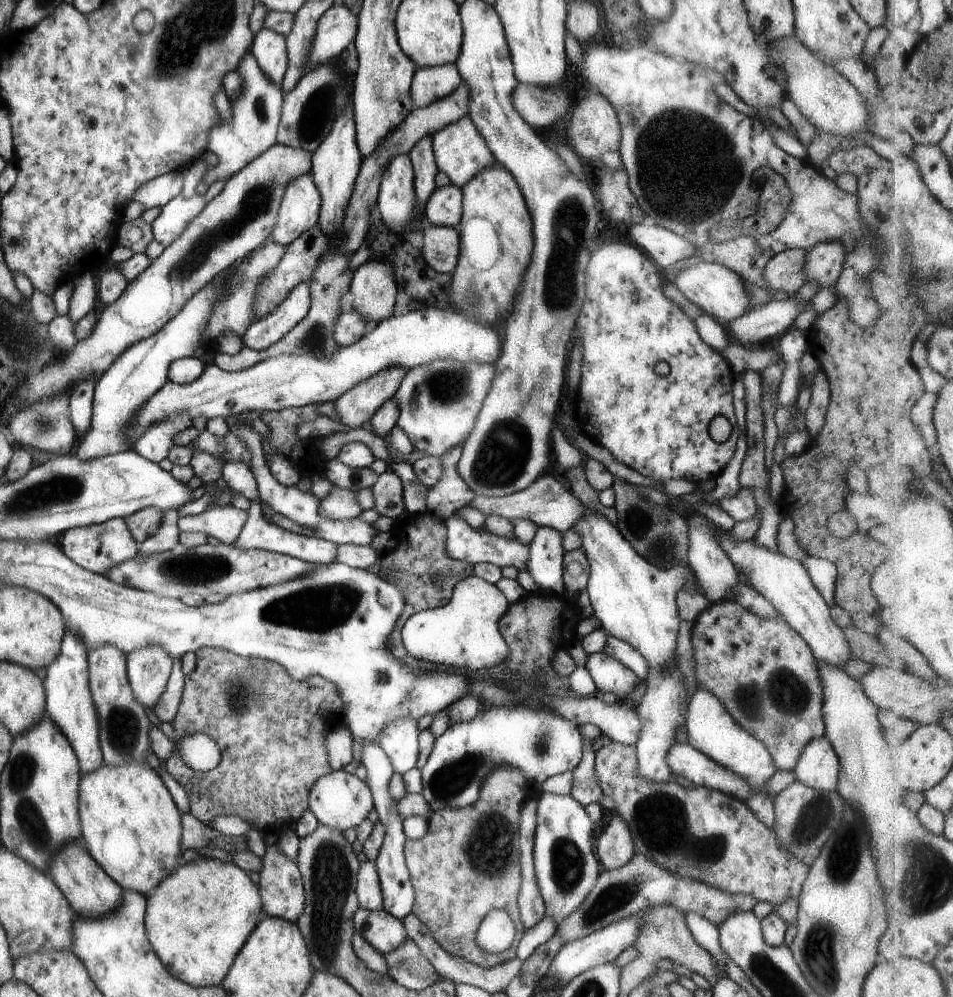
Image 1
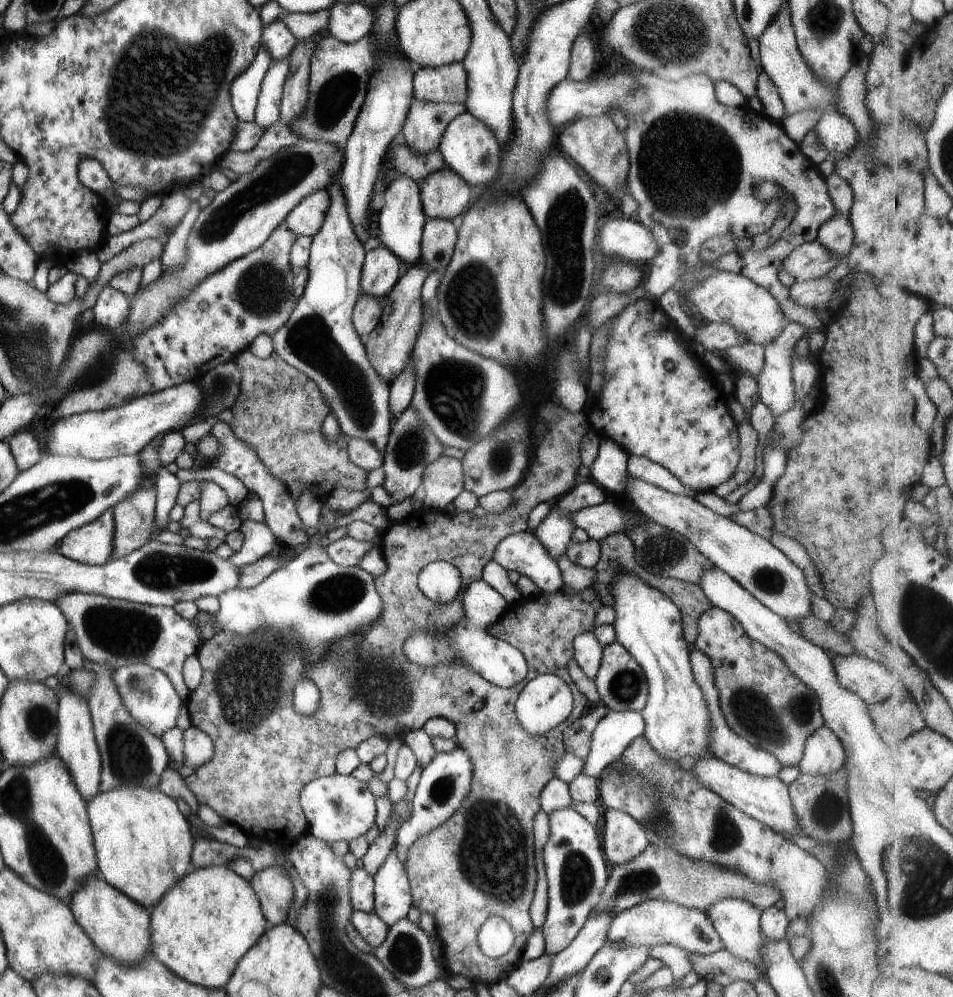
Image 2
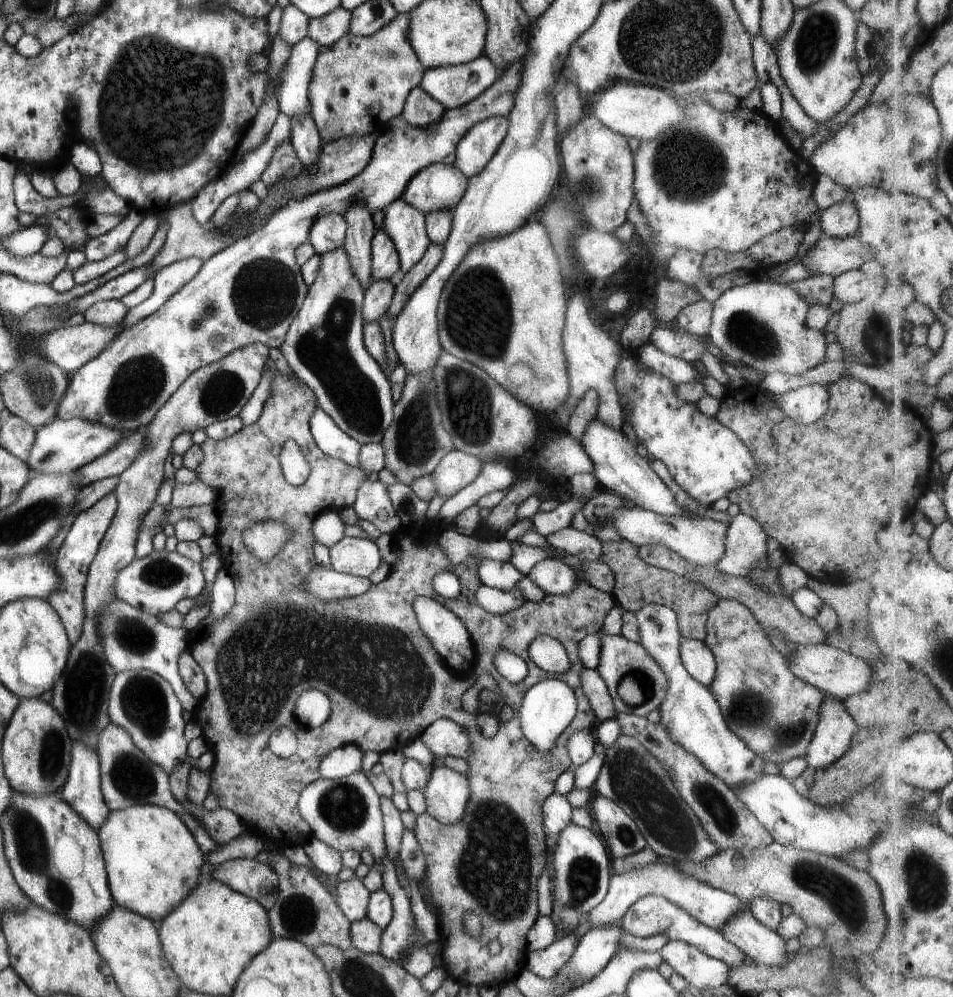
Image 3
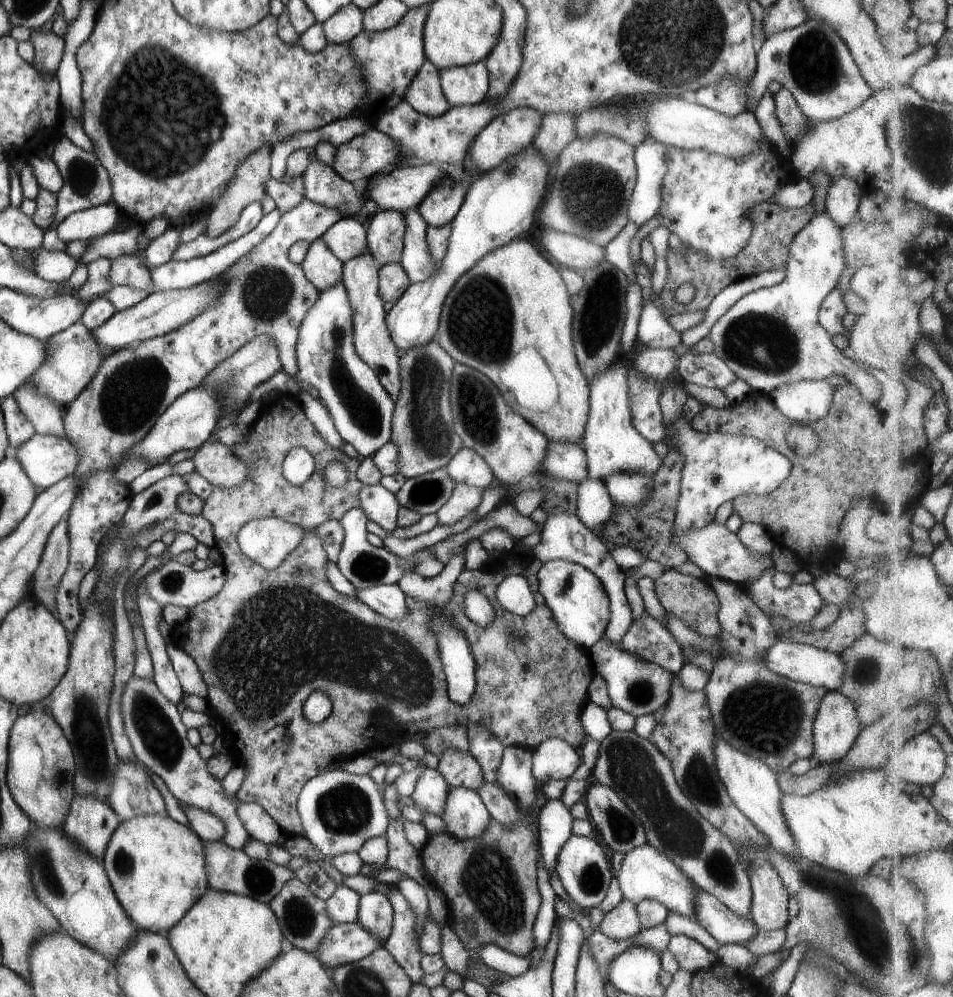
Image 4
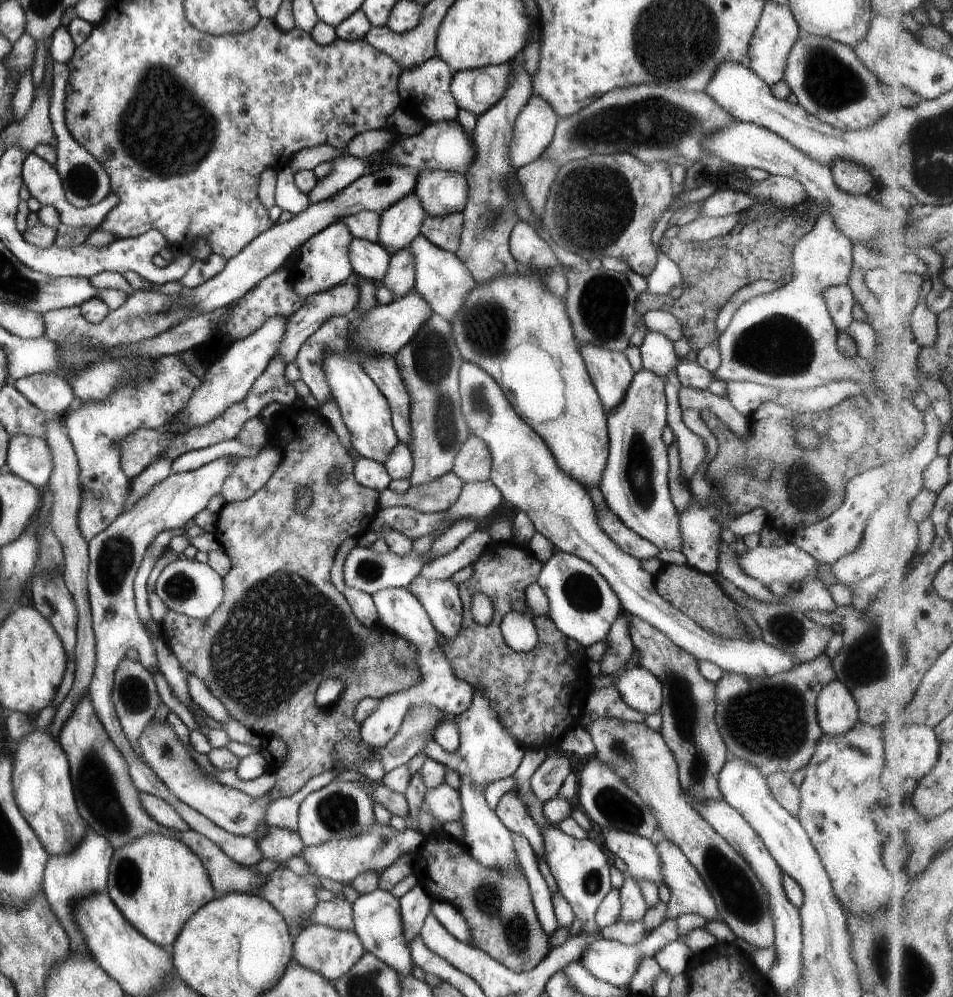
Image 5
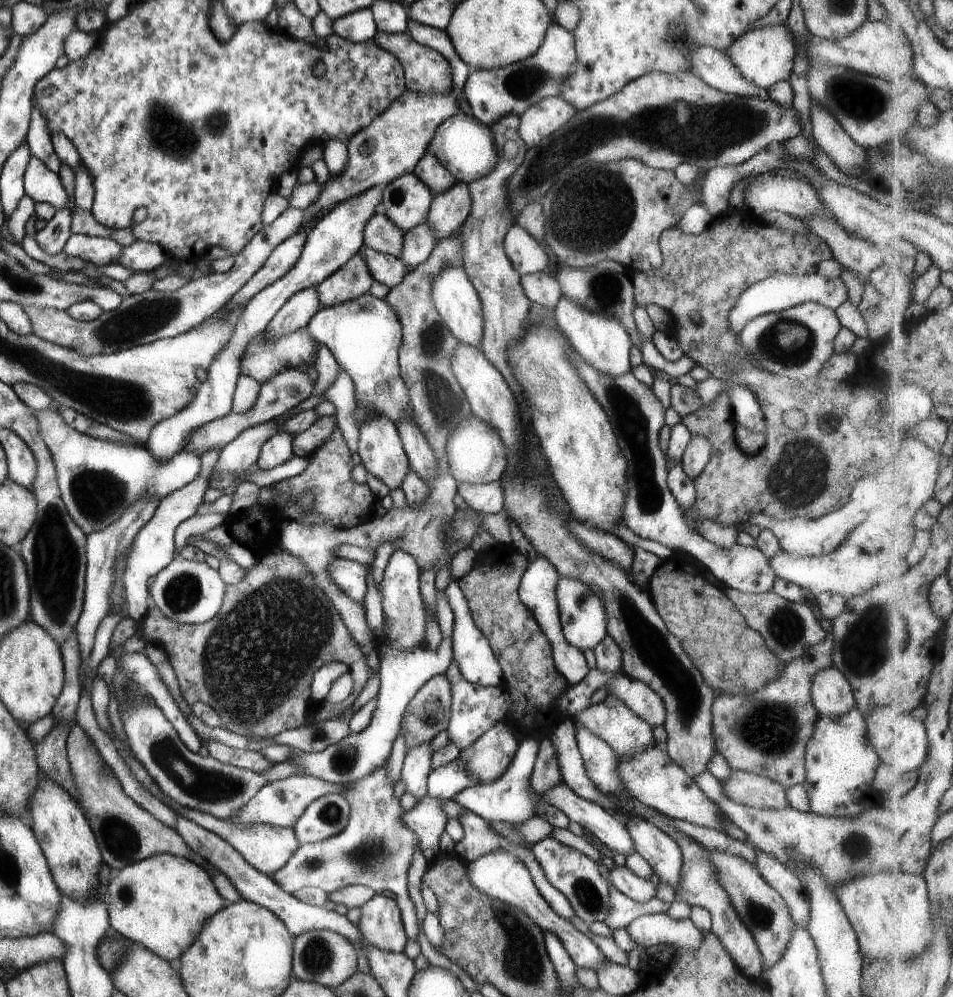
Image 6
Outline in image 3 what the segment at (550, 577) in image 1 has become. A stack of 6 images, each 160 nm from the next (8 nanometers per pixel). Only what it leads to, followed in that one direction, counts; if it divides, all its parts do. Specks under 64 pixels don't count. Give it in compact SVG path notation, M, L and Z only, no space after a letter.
M571 493L569 498L565 498L565 500L561 499L551 512L537 512L531 516L532 530L536 534L545 537L569 527L573 516L575 516L575 512L581 510L584 502L585 499L579 498L579 496Z

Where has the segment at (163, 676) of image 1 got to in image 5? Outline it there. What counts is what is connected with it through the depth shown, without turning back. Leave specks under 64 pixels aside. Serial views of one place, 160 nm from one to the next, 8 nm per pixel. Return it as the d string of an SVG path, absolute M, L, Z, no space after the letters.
M149 721L137 737L137 746L141 749L141 760L157 775L157 778L181 801L208 818L219 828L234 835L252 836L256 827L265 822L265 810L273 800L269 793L251 797L218 782L212 783L199 770L198 765L181 746L171 728L164 721Z

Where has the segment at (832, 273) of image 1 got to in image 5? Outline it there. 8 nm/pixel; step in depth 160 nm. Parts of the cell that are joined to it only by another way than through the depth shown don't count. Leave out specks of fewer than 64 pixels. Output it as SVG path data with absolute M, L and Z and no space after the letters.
M835 160L829 166L839 190L852 195L866 195L874 184L868 170L853 161Z

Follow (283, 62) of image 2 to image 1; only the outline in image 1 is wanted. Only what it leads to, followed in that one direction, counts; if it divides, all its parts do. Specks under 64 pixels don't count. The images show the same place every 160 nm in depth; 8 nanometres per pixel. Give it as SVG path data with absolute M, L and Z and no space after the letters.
M251 53L241 57L235 72L242 82L242 88L235 99L229 99L231 120L229 122L220 120L220 123L209 131L206 150L213 152L218 161L214 167L209 167L204 172L205 186L228 179L234 172L245 166L245 163L252 161L275 143L276 128L282 111L283 92L280 86L272 83L263 74Z

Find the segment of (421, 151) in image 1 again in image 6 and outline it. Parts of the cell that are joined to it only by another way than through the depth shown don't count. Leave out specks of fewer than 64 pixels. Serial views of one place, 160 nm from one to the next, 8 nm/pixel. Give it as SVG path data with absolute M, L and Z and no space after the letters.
M407 30L390 35L377 31L371 39L377 46L380 46L383 50L390 52L397 58L404 74L404 83L407 90L421 94L443 94L451 91L452 72L450 62L447 62L440 52L415 42Z

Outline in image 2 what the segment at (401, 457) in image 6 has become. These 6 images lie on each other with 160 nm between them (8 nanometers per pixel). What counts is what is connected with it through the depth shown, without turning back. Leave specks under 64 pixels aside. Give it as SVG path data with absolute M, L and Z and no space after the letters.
M338 174L325 188L330 196L330 205L325 211L323 224L312 236L310 255L306 264L308 277L303 292L283 326L280 326L270 338L272 350L279 358L317 384L322 398L335 415L343 436L347 436L347 430L365 430L363 438L369 441L382 456L390 431L391 416L393 416L389 410L390 383L385 382L371 366L364 349L363 339L355 332L352 325L352 308L360 295L359 281L364 250L362 242L353 232L341 189L336 184L337 181Z

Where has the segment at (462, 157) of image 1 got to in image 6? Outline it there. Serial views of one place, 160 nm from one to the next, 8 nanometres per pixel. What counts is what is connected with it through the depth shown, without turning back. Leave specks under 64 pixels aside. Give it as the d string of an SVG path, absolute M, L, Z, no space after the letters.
M561 97L544 98L520 114L518 135L527 148L534 148L541 139L563 126L576 112Z

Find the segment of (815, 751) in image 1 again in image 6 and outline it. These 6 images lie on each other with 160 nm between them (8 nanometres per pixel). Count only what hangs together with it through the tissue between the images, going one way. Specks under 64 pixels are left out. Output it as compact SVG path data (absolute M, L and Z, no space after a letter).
M832 666L813 675L810 699L819 715L842 715L855 707L855 699L847 679Z

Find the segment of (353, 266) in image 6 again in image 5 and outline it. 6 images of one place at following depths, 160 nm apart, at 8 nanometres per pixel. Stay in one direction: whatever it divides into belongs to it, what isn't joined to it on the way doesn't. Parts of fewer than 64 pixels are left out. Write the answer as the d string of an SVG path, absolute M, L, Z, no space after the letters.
M355 273L349 274L339 283L337 286L332 286L326 291L313 293L304 300L304 305L301 305L295 312L292 312L288 318L285 332L280 338L276 351L273 357L279 357L284 365L291 362L296 358L297 351L303 341L309 335L315 335L316 330L323 324L328 318L350 314L351 310L358 303L358 276Z

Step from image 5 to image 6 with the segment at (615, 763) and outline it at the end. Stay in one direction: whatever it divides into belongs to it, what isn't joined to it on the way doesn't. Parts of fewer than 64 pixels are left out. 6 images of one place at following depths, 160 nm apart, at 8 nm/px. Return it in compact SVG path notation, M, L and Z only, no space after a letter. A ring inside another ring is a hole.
M607 694L603 701L590 704L587 708L577 711L572 722L581 723L587 730L602 738L617 755L632 755L646 749L649 745L657 745L652 728L636 715L623 701ZM705 850L715 867L719 884L725 889L725 892L728 892L731 906L735 909L737 916L740 916L741 922L753 935L764 970L771 968L778 961L778 958L781 958L792 933L792 920L785 901L758 873L755 864L748 863L735 855Z

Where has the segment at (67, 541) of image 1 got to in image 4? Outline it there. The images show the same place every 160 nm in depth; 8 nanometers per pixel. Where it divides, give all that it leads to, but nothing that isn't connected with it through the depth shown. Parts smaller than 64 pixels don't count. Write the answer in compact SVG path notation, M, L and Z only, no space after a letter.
M307 198L301 199L297 206L279 217L275 228L259 244L250 248L246 255L239 257L217 276L223 277L228 285L210 307L206 307L193 320L175 330L107 354L87 386L62 409L64 433L78 454L72 475L79 482L66 515L68 565L54 592L55 616L66 630L67 636L73 634L80 621L79 602L77 602L79 582L94 567L98 544L108 528L123 516L133 495L127 485L117 482L114 477L118 463L122 462L122 455L146 437L157 417L175 398L199 385L202 378L221 362L221 359L232 355L256 336L267 335L276 342L282 370L289 376L294 376L298 371L295 356L298 328L305 313L317 300L319 291L305 278L299 265L288 261L287 251L295 241L320 237L339 218L341 216L336 209L325 208Z

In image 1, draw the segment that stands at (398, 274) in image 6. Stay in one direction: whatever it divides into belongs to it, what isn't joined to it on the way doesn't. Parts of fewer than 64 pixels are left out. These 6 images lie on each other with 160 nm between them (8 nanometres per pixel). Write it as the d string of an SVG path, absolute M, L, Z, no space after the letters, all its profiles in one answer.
M310 175L290 180L284 188L284 197L269 240L285 246L316 224L320 196Z

